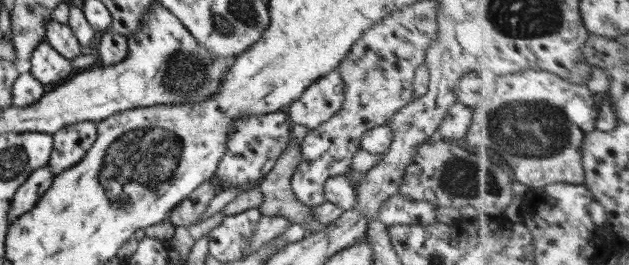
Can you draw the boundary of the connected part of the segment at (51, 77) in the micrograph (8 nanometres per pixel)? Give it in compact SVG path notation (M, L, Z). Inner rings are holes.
M46 42L36 45L29 58L29 73L40 84L60 83L67 80L75 71L69 60L60 56Z

